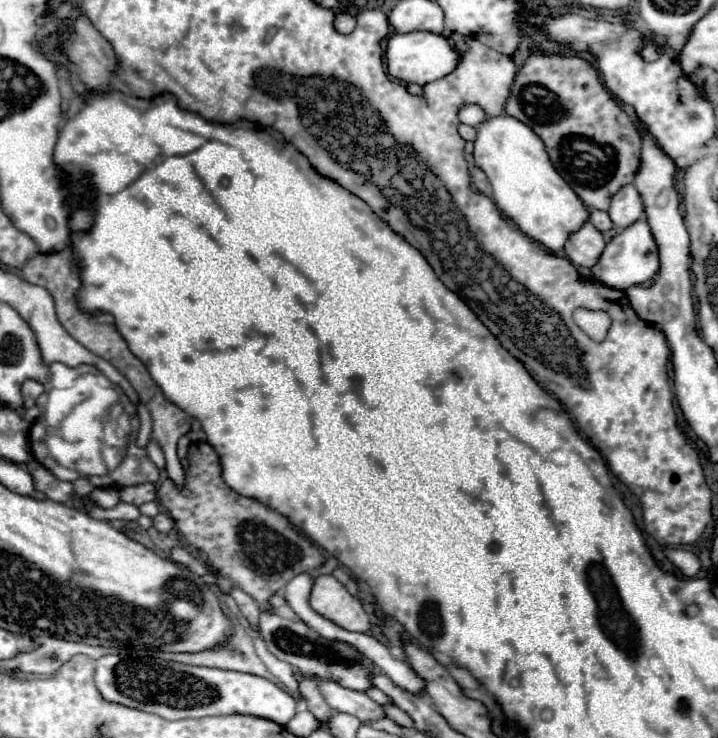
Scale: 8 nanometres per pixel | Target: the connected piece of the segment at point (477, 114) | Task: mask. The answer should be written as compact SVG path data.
M464 104L460 110L458 110L458 120L462 124L468 124L468 126L476 126L480 122L486 120L486 112L482 106L478 104Z

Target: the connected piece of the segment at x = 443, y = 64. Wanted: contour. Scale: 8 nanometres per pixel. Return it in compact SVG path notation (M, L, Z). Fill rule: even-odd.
M432 32L394 34L386 40L386 66L392 78L402 80L404 84L424 86L428 82L444 78L456 68L456 50L452 50L452 42L448 42L448 36L438 36Z

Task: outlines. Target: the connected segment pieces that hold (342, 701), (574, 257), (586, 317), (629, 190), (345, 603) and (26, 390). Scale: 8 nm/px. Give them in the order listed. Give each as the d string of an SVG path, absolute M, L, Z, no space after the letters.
M320 680L320 690L322 690L326 702L336 712L352 714L352 716L360 718L362 722L376 722L376 720L386 718L384 706L370 700L364 692L348 690L348 688L342 688L336 682L326 682L326 680Z
M584 222L584 226L576 232L572 232L564 244L564 256L580 270L592 268L596 258L602 254L606 242L602 234L590 224Z
M582 308L574 312L574 322L594 342L602 342L606 338L606 334L608 334L608 326L610 326L608 314L594 312L594 310L582 310Z
M624 186L624 190L612 198L608 214L618 228L628 228L630 224L638 222L644 216L644 206L638 190L634 186Z
M332 574L318 576L310 594L310 606L324 618L336 622L338 626L352 632L368 632L370 616L366 614L362 602L354 598L344 584L340 584Z
M28 380L28 382L24 382L24 384L22 384L24 408L30 408L30 406L34 406L36 398L38 398L42 392L44 392L44 386L42 386L42 384L38 384L38 382L34 382L34 380Z

